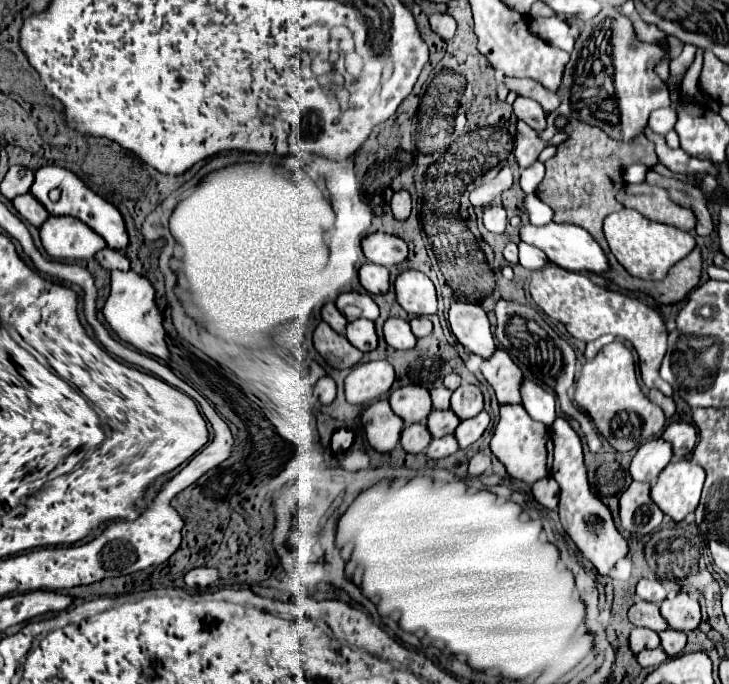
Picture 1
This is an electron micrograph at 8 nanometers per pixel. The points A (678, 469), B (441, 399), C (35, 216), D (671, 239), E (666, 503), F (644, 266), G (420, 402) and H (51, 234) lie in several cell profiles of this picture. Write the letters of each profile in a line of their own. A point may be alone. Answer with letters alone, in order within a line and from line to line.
A E
B
C
D F
G
H

